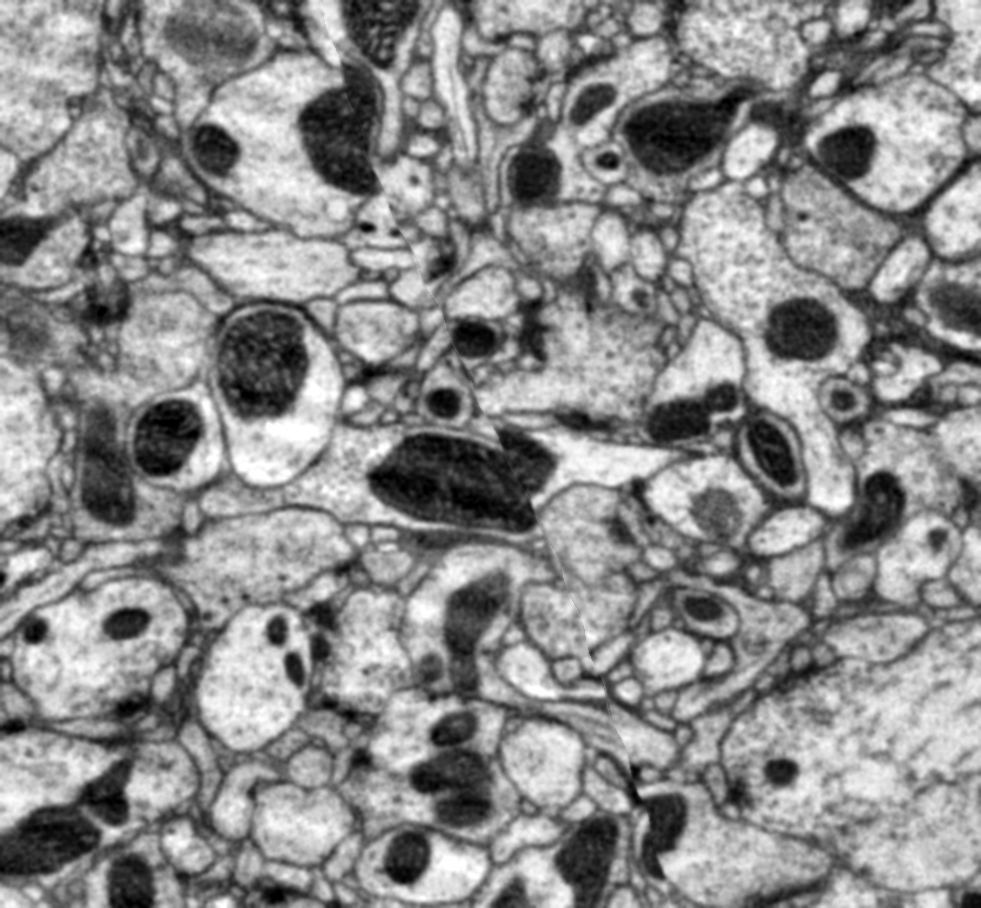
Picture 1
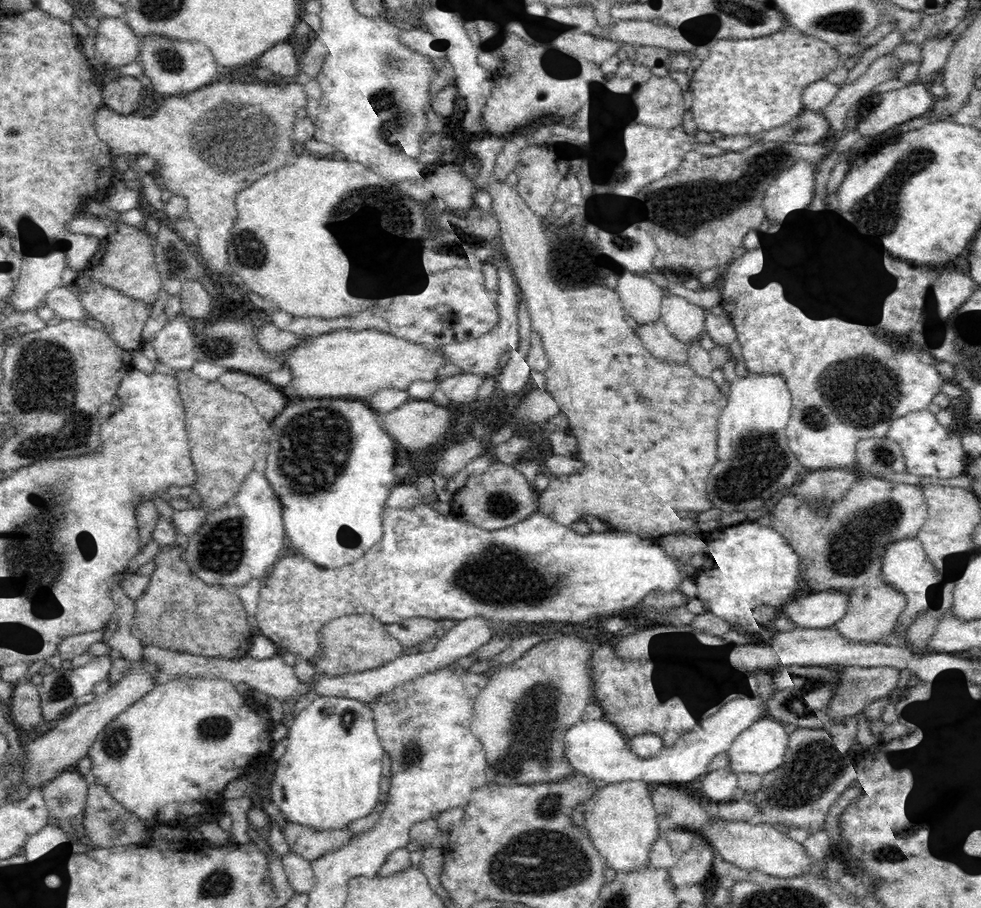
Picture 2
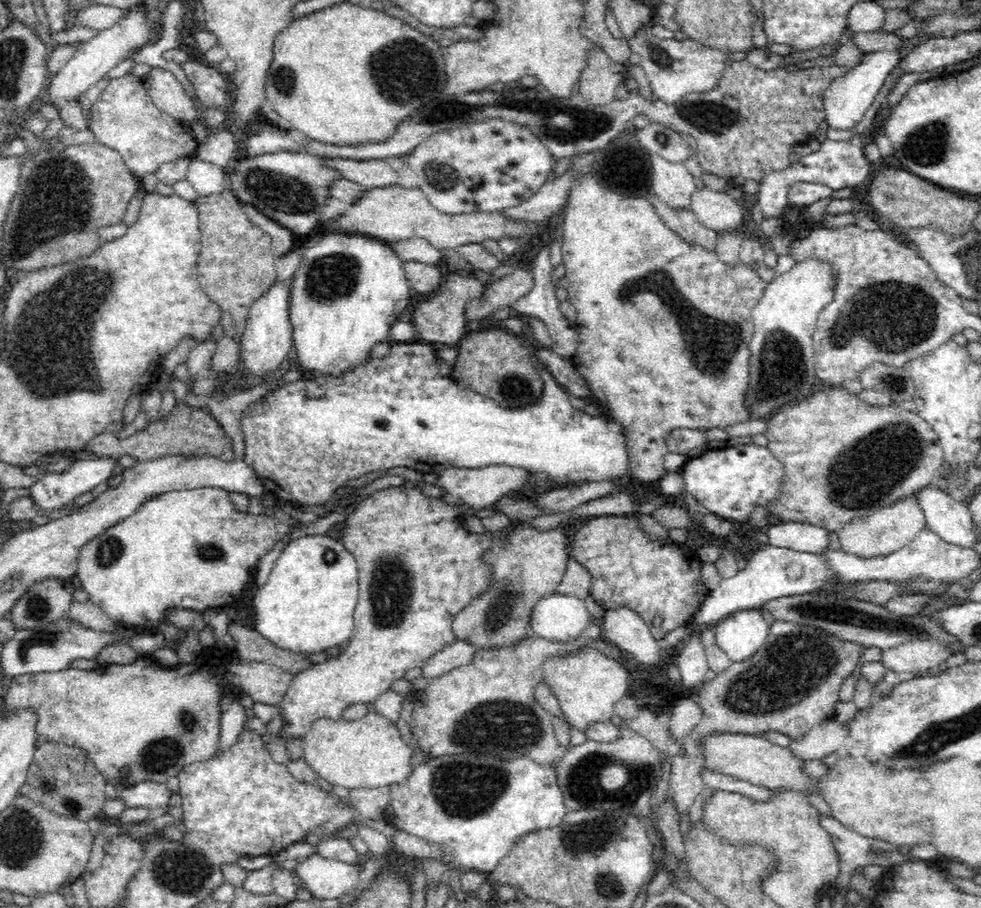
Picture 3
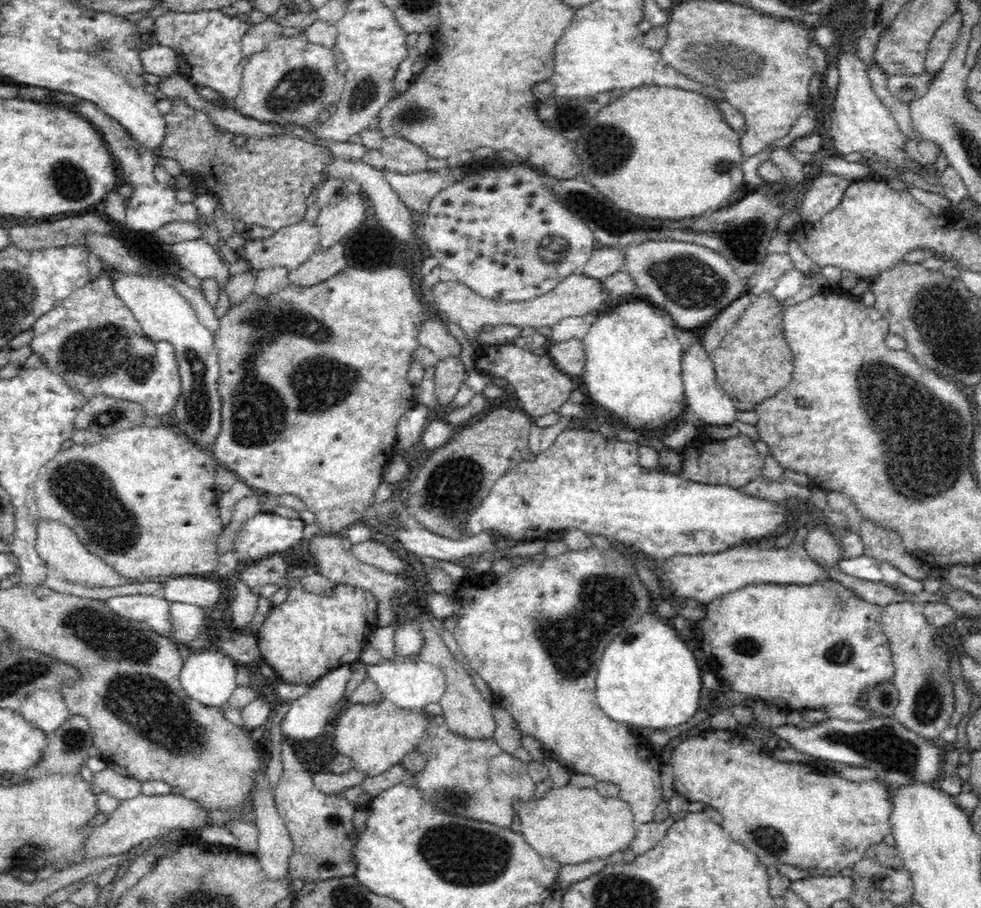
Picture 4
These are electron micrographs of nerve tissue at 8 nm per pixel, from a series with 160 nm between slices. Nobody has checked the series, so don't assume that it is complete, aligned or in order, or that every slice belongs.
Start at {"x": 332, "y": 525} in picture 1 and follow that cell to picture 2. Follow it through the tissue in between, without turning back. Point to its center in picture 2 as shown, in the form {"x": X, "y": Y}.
{"x": 353, "y": 644}

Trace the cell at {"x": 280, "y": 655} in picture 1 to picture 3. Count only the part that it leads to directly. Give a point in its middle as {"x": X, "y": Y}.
{"x": 308, "y": 604}

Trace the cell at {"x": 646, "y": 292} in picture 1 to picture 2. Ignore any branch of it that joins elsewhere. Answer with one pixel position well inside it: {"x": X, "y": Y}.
{"x": 657, "y": 338}

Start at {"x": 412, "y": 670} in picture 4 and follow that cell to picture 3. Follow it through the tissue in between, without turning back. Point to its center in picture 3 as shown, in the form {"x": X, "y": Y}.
{"x": 561, "y": 617}

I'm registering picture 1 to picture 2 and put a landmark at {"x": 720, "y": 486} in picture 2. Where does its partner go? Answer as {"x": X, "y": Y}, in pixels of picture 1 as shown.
{"x": 670, "y": 401}

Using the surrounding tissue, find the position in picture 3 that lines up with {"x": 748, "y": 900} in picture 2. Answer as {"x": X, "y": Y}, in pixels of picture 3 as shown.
{"x": 704, "y": 802}

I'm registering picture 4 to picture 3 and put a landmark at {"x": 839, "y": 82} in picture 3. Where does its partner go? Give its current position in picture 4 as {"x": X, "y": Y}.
{"x": 165, "y": 139}

